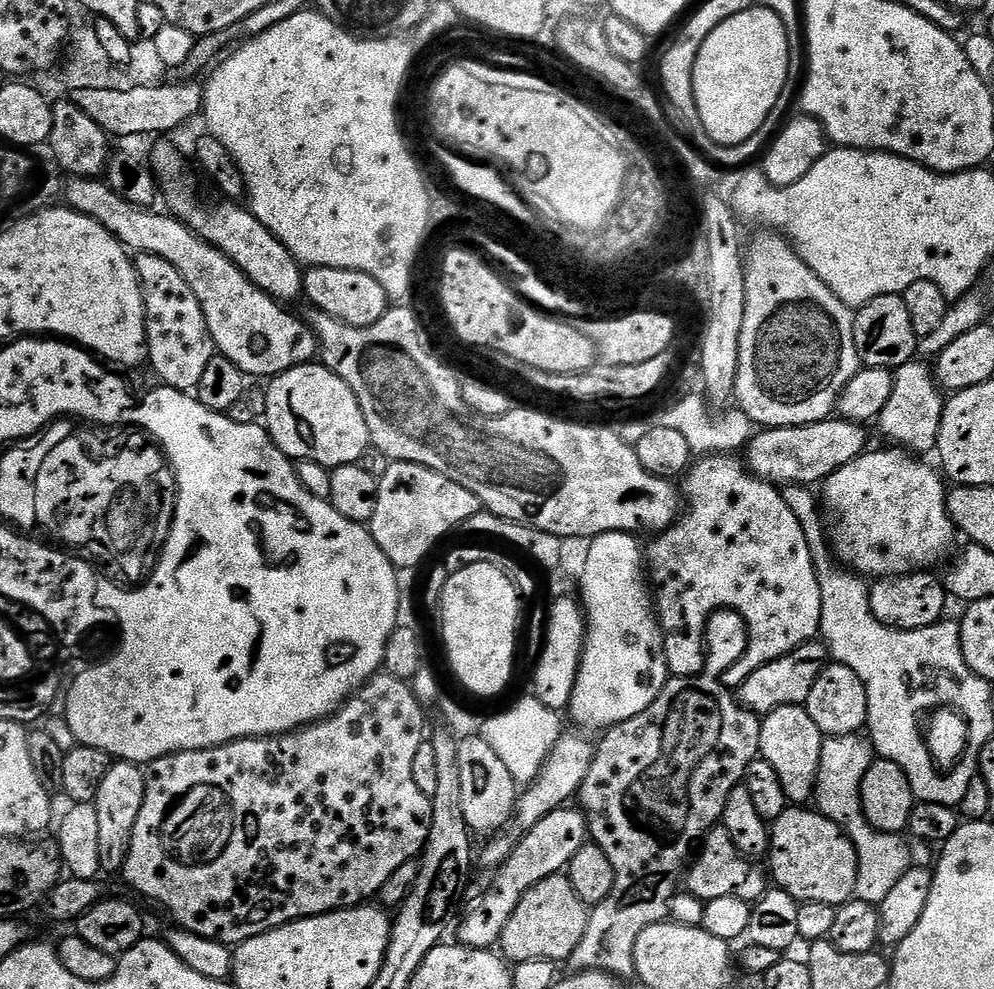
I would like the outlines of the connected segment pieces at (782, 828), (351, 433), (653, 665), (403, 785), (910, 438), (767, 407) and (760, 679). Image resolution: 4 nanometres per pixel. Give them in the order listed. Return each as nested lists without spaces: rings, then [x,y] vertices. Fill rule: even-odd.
[[[790,806],[779,818],[771,821],[766,863],[772,867],[772,876],[776,879],[775,887],[793,896],[800,904],[822,902],[826,906],[837,909],[841,904],[847,904],[855,897],[857,887],[861,883],[862,869],[852,839],[830,818],[808,806]]]
[[[323,363],[299,364],[281,376],[271,377],[268,388],[268,397],[264,400],[264,416],[268,435],[293,461],[309,460],[321,464],[323,468],[334,469],[343,464],[354,464],[363,461],[364,451],[369,451],[370,441],[366,418],[358,406],[358,398],[346,386],[338,374],[334,374]]]
[[[607,532],[601,536],[592,537],[592,545],[590,546],[590,554],[587,555],[586,570],[578,579],[578,599],[582,605],[584,619],[586,621],[586,631],[584,634],[584,652],[580,656],[580,669],[576,675],[574,682],[574,694],[570,698],[567,711],[572,712],[573,725],[579,726],[581,729],[600,728],[599,730],[607,730],[615,724],[626,722],[630,718],[634,718],[638,714],[642,714],[642,710],[646,710],[654,702],[654,698],[658,698],[658,694],[664,688],[664,683],[670,679],[668,663],[666,662],[666,654],[664,653],[664,631],[660,628],[660,618],[654,607],[654,596],[650,591],[649,581],[646,579],[645,553],[642,551],[640,544],[635,535],[631,532]]]
[[[377,674],[353,692],[337,712],[314,724],[305,724],[295,732],[283,732],[281,736],[251,736],[222,746],[175,752],[153,760],[144,774],[146,794],[142,798],[142,810],[138,810],[138,822],[134,822],[134,838],[130,838],[122,879],[146,899],[161,904],[176,919],[179,927],[229,946],[246,942],[283,924],[304,920],[307,916],[322,916],[325,912],[355,908],[371,901],[368,899],[379,893],[380,887],[400,866],[415,861],[421,855],[430,834],[432,802],[430,797],[422,794],[422,790],[418,790],[413,773],[418,746],[426,743],[424,714],[426,708],[412,693],[409,681]]]
[[[913,358],[902,365],[895,373],[895,378],[890,402],[886,402],[882,414],[878,417],[880,432],[888,439],[885,441],[913,454],[924,454],[920,452],[928,451],[931,453],[935,449],[936,439],[940,437],[942,414],[946,403],[933,369],[923,359]]]
[[[760,230],[752,240],[752,249],[746,252],[746,267],[744,277],[746,278],[746,314],[742,322],[742,334],[740,335],[740,353],[738,354],[738,374],[736,375],[736,390],[734,393],[735,403],[738,408],[745,412],[752,420],[753,425],[764,428],[793,428],[803,424],[813,424],[819,420],[827,420],[833,415],[836,401],[840,399],[840,392],[848,385],[850,378],[854,378],[860,371],[862,365],[858,358],[858,350],[854,346],[854,330],[852,322],[854,319],[853,309],[843,304],[835,294],[802,262],[802,258],[795,248],[784,239],[783,236],[771,231]]]
[[[809,642],[796,648],[790,654],[778,658],[769,664],[763,664],[750,678],[740,683],[738,699],[744,707],[763,718],[782,706],[807,705],[810,690],[820,676],[820,671],[829,663],[828,645],[823,642]]]

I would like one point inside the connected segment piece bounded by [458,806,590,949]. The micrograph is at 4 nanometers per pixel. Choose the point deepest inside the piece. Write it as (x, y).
(546, 850)

